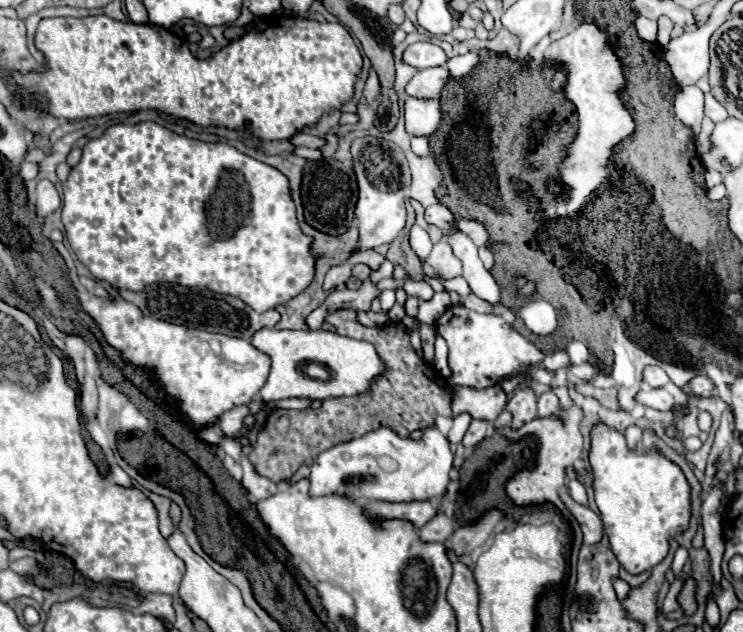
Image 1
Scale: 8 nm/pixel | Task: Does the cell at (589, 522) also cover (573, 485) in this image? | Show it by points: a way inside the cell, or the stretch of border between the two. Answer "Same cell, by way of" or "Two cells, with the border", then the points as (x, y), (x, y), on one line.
Two cells, with the border (564, 486), (567, 487), (569, 495), (572, 497), (572, 500), (574, 500), (574, 502), (577, 502), (578, 504), (588, 505)

